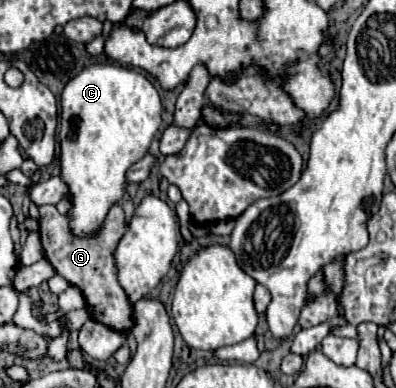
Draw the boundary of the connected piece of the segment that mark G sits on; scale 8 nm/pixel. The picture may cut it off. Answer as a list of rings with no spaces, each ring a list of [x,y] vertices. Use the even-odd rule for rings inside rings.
[[[40,205],[40,239],[46,259],[58,275],[82,291],[92,319],[114,331],[130,331],[134,325],[134,307],[122,285],[118,285],[112,257],[114,245],[118,245],[124,231],[124,211],[120,205],[110,207],[104,227],[92,237],[74,235],[70,229],[70,217],[60,215],[56,205]]]

